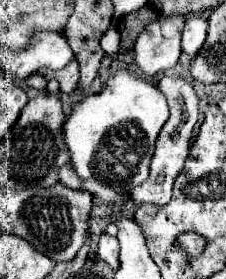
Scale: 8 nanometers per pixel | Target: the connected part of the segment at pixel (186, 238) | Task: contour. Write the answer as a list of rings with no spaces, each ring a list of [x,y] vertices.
[[[181,233],[175,241],[175,247],[179,251],[185,253],[185,257],[197,257],[203,253],[207,245],[207,239],[205,237],[199,237],[197,233]]]

